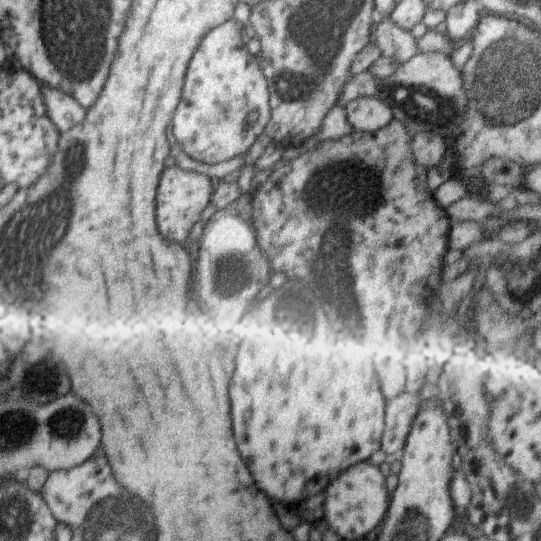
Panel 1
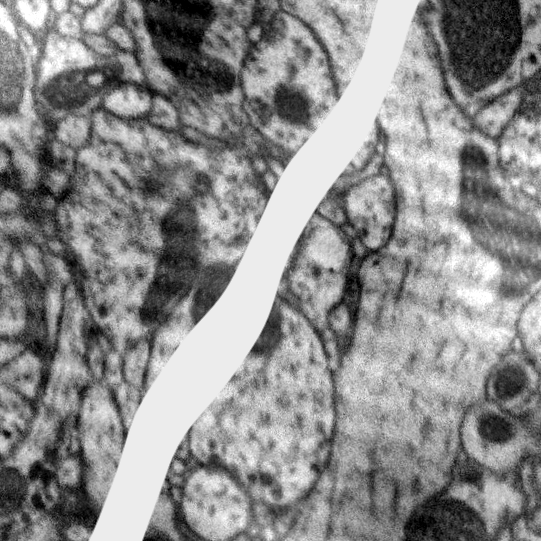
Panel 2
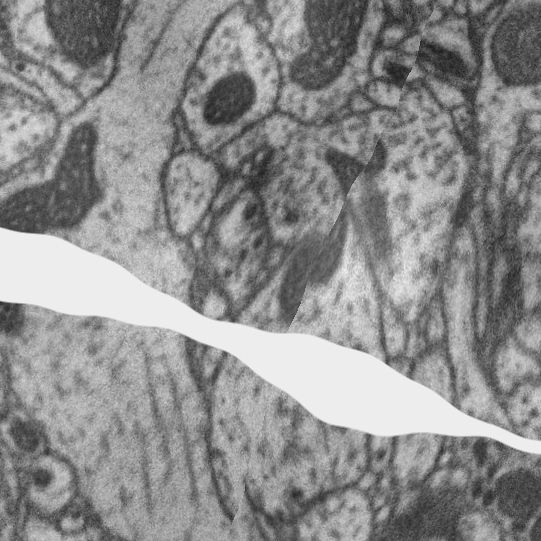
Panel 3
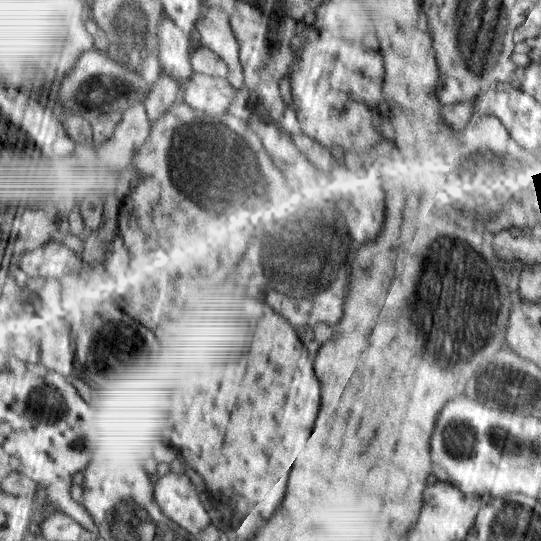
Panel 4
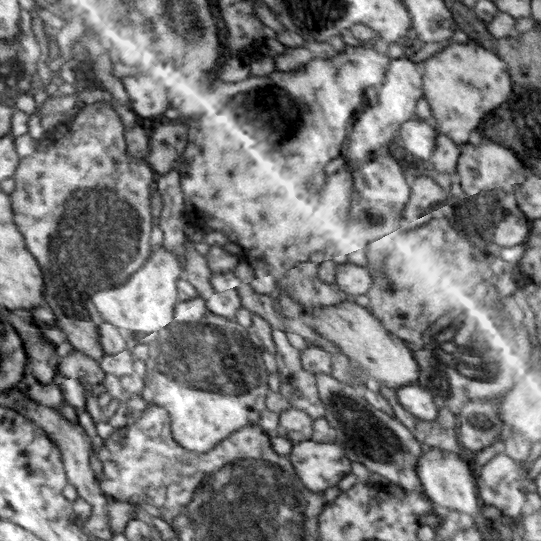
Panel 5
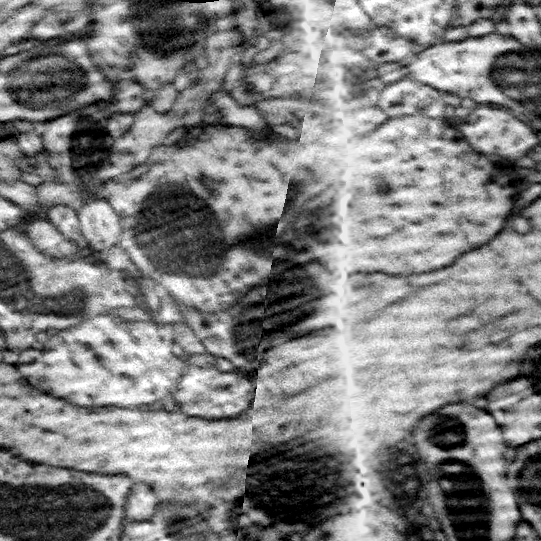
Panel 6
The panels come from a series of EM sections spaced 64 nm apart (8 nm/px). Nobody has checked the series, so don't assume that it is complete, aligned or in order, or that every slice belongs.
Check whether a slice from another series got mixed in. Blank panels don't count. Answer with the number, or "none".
5

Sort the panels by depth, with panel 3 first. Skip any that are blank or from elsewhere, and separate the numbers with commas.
3, 2, 1, 6, 4

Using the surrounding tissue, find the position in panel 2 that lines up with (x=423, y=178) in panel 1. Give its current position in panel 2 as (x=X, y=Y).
(x=79, y=165)

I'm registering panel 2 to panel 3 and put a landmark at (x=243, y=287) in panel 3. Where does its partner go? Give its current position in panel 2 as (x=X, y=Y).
(x=313, y=299)

